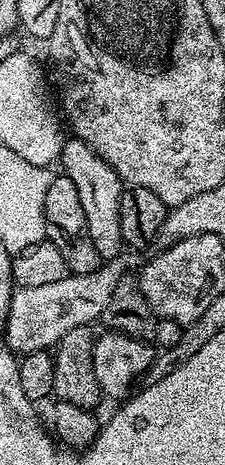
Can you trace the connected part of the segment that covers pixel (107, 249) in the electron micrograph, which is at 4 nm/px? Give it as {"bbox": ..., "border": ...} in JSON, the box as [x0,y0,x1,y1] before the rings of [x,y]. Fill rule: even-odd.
{"bbox":[58,137,126,261],"border":[[[75,137],[65,138],[58,163],[59,166],[64,166],[61,167],[62,174],[70,177],[70,181],[74,181],[75,187],[78,188],[78,197],[82,200],[82,209],[86,213],[86,229],[90,229],[90,241],[94,241],[94,249],[98,249],[101,260],[111,261],[117,258],[121,254],[120,250],[125,250],[126,247],[122,237],[122,224],[118,222],[118,205],[122,190],[118,173],[114,173],[114,169],[110,169],[110,165],[106,165],[106,161],[102,161],[102,157],[98,157],[98,153],[90,149],[90,145]]]}

